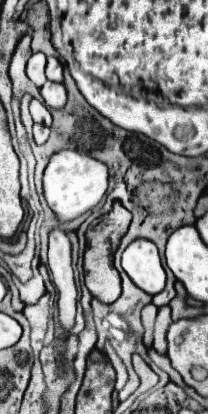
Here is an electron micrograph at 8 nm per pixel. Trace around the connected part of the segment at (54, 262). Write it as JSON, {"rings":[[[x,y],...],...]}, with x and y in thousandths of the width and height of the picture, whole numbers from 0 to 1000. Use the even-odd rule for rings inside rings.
{"rings":[[[260,551],[240,560],[231,599],[231,647],[250,657],[250,681],[279,696],[279,758],[308,792],[346,792],[365,763],[365,691],[346,662],[346,599],[308,556]]]}

